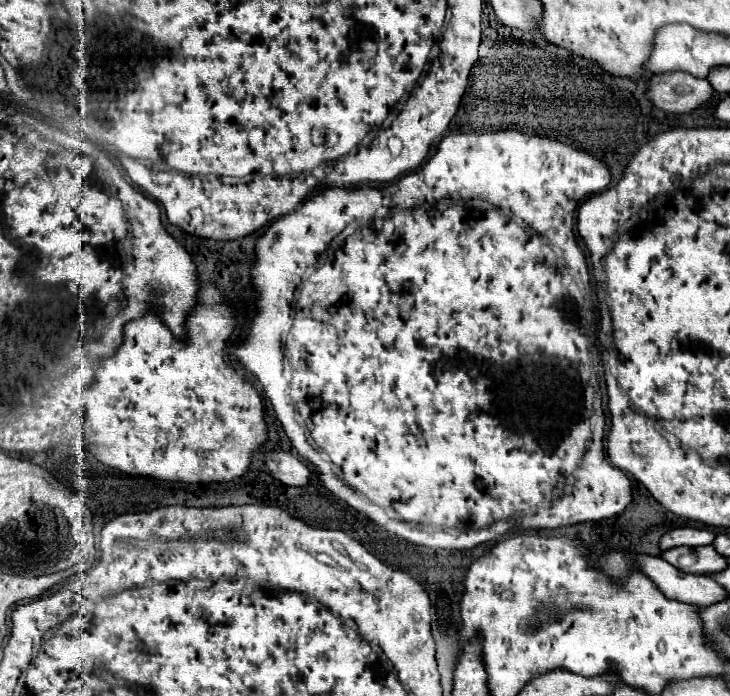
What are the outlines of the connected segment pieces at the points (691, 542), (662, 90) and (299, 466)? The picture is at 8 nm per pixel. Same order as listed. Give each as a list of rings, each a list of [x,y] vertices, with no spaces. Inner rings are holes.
[[[684,526],[684,528],[676,528],[676,530],[670,530],[666,532],[662,538],[660,538],[660,550],[670,550],[674,546],[704,546],[704,544],[712,544],[714,540],[714,532],[712,530],[704,530],[704,528],[690,528],[690,526]]]
[[[664,72],[650,76],[646,94],[656,108],[674,114],[692,112],[698,106],[706,106],[714,96],[708,80],[684,72]]]
[[[270,450],[264,454],[264,462],[270,476],[286,486],[304,486],[310,480],[310,472],[306,464],[288,452]]]

